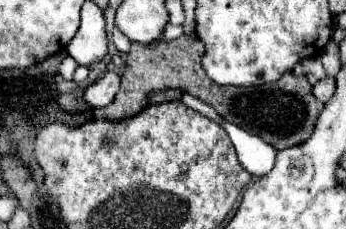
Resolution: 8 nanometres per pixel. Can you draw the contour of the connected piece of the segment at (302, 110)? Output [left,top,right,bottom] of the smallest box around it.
[94,36,324,150]

